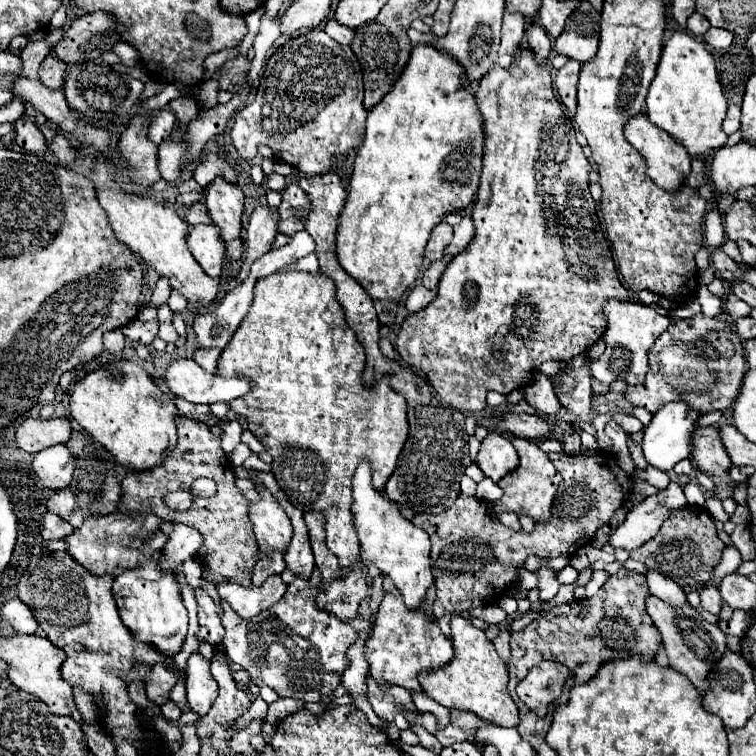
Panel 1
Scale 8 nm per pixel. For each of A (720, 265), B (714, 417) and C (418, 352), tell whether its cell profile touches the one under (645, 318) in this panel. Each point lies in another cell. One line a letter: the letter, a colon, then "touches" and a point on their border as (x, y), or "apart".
A: apart
B: apart
C: touches (604, 313)

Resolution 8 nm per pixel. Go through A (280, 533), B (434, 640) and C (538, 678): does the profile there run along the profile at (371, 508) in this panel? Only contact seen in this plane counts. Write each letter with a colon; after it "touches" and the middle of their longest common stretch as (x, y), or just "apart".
A: apart
B: touches (406, 604)
C: apart

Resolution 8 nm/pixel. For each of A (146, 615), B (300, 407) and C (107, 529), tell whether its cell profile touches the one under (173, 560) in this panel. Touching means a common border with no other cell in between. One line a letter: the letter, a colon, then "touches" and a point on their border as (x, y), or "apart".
A: touches (166, 568)
B: apart
C: touches (165, 535)

